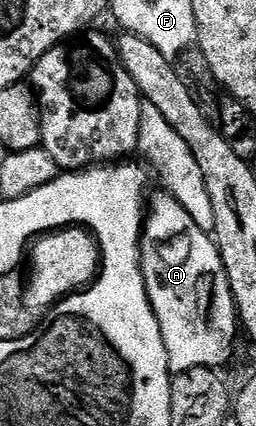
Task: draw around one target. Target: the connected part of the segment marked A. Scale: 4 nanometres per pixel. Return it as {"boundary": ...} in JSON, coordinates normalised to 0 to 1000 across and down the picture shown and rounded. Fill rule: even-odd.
{"boundary":[[[621,453],[598,465],[590,458],[586,481],[570,493],[547,561],[547,634],[563,641],[578,702],[617,751],[633,798],[648,808],[656,866],[676,880],[691,880],[742,864],[863,864],[906,840],[922,765],[930,775],[930,730],[859,587],[844,580],[832,552],[758,526],[758,507],[742,507],[742,498],[727,498],[727,488],[695,479],[676,455]]]}

